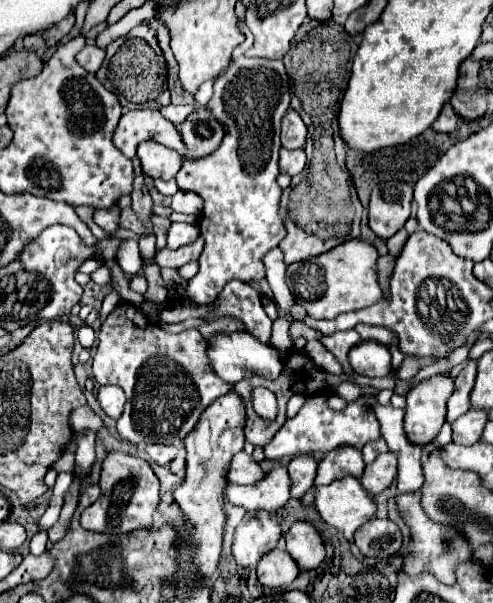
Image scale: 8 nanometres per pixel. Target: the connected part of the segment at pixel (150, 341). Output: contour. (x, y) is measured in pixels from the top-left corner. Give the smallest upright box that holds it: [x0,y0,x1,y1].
[93,305,233,445]

